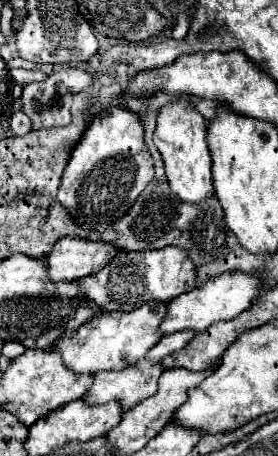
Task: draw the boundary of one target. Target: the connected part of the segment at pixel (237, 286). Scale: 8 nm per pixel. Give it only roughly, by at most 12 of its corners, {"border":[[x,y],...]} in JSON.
{"border":[[219,274],[169,302],[163,334],[203,332],[257,298],[257,278]]}

